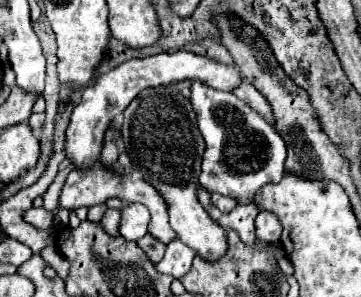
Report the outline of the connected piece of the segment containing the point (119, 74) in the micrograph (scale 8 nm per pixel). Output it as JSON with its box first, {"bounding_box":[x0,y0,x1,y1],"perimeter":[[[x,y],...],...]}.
{"bounding_box":[66,51,242,169],"perimeter":[[[174,51],[174,53],[158,53],[146,59],[130,59],[114,69],[108,69],[98,75],[98,79],[82,91],[82,101],[74,107],[70,125],[66,129],[66,157],[70,163],[78,169],[88,169],[92,163],[98,161],[102,151],[102,141],[108,125],[112,119],[116,119],[130,101],[148,87],[160,87],[174,81],[202,81],[208,87],[220,89],[220,91],[234,91],[242,83],[242,75],[234,65],[226,65],[220,61],[214,61],[206,55],[196,55],[192,51]]]}

